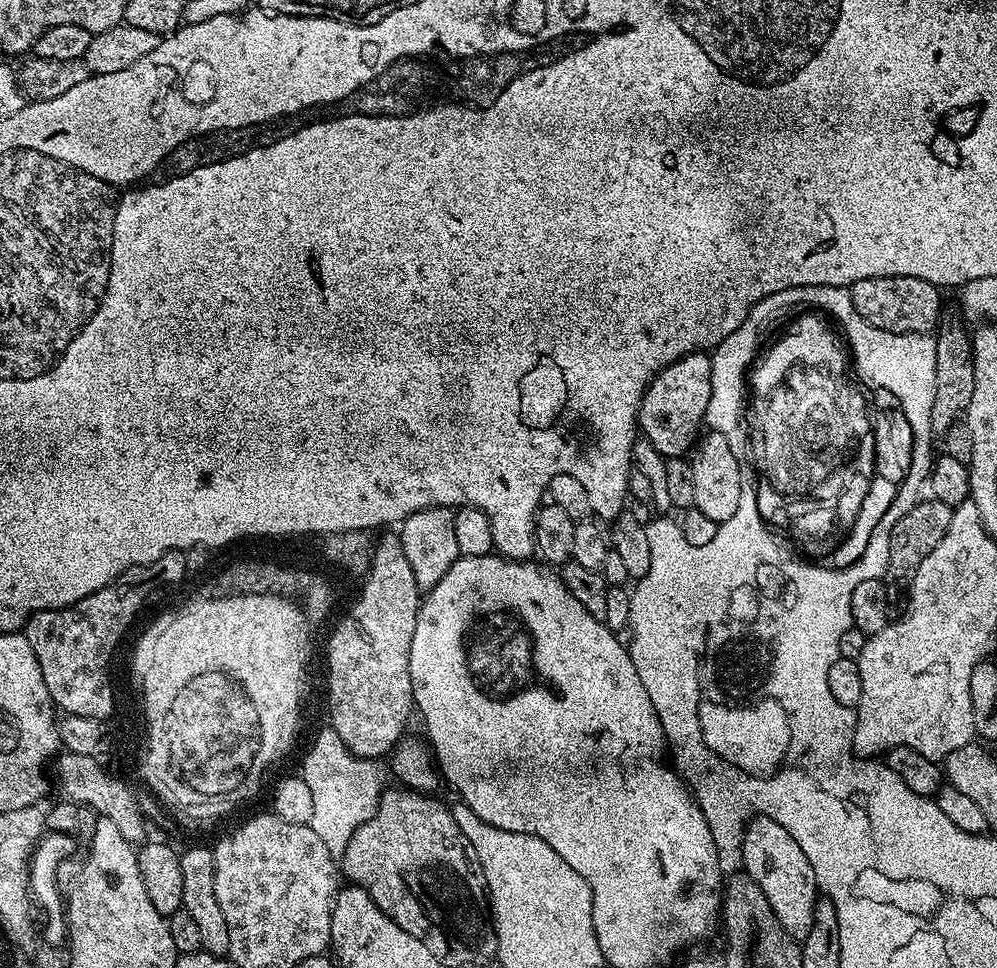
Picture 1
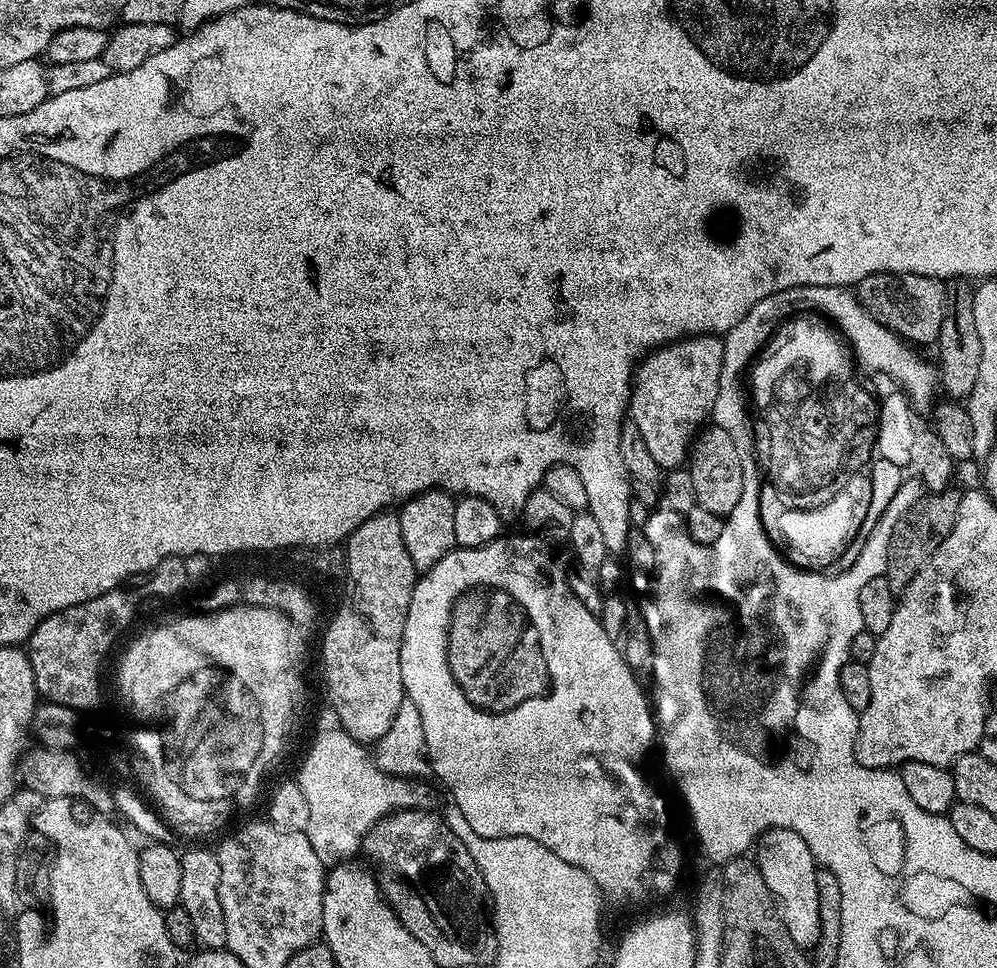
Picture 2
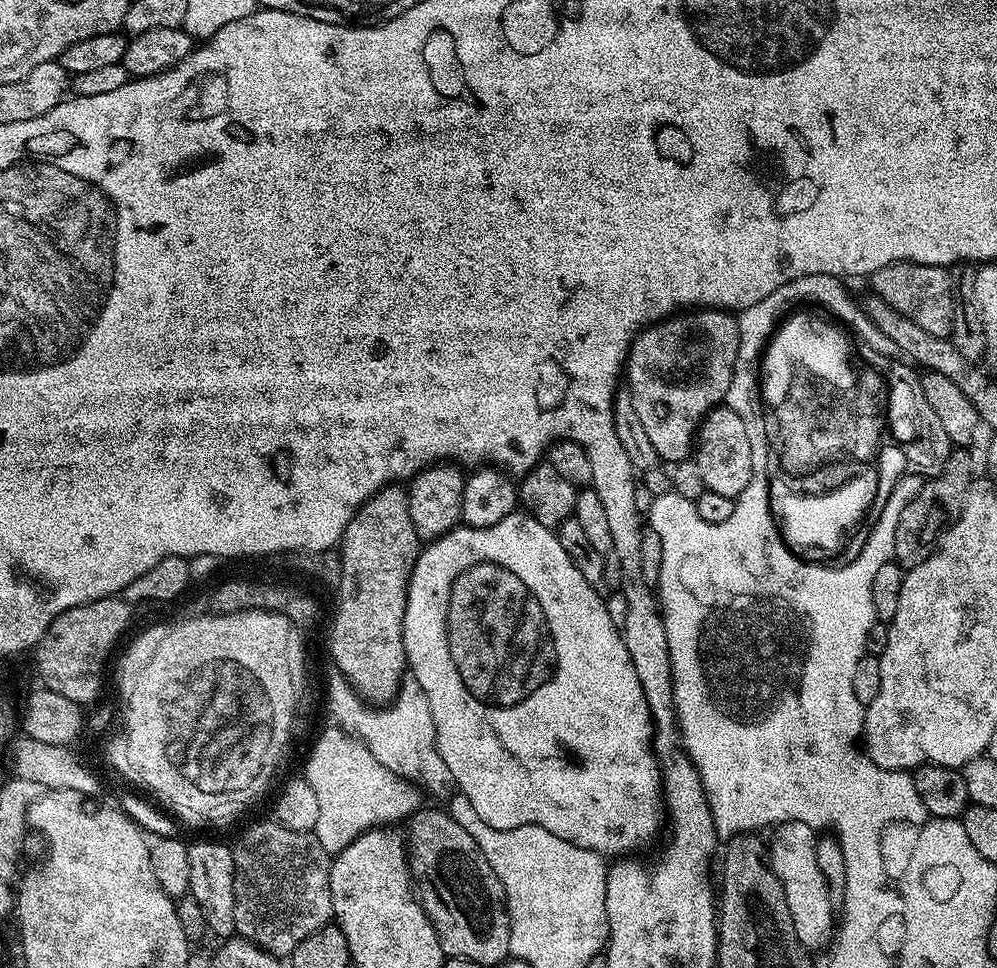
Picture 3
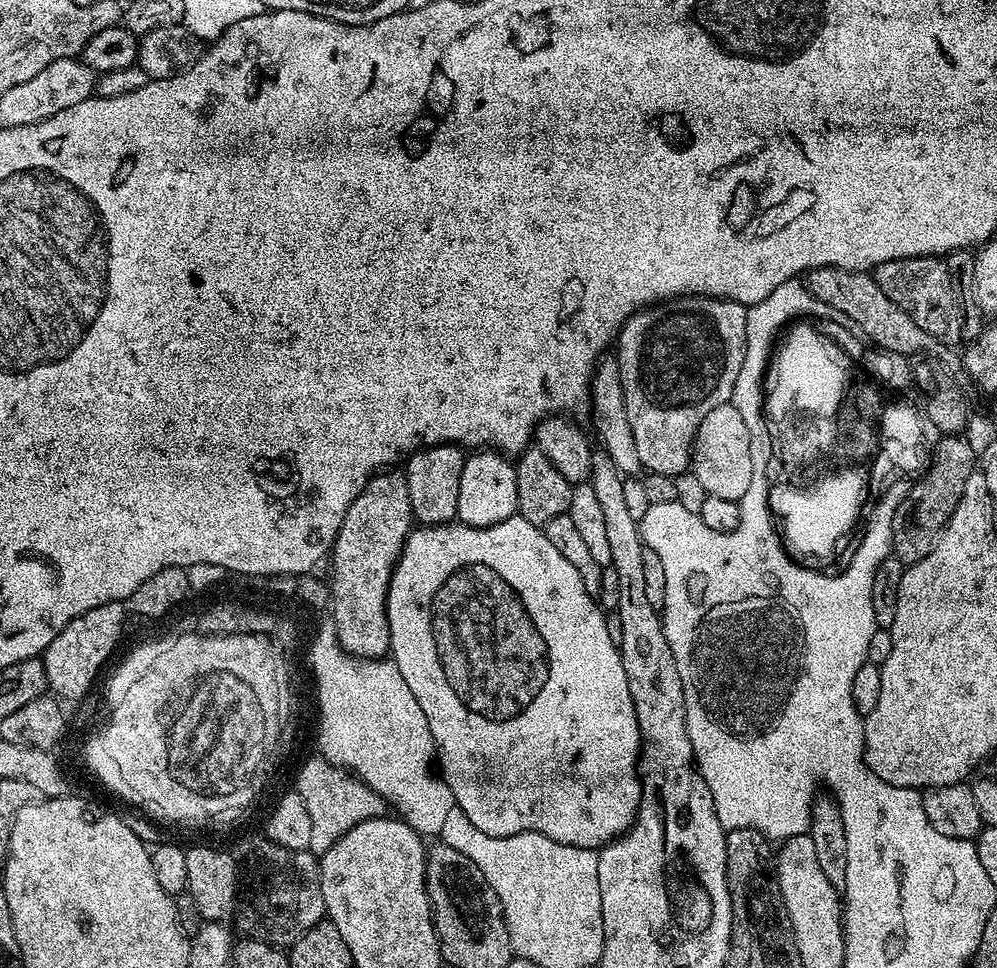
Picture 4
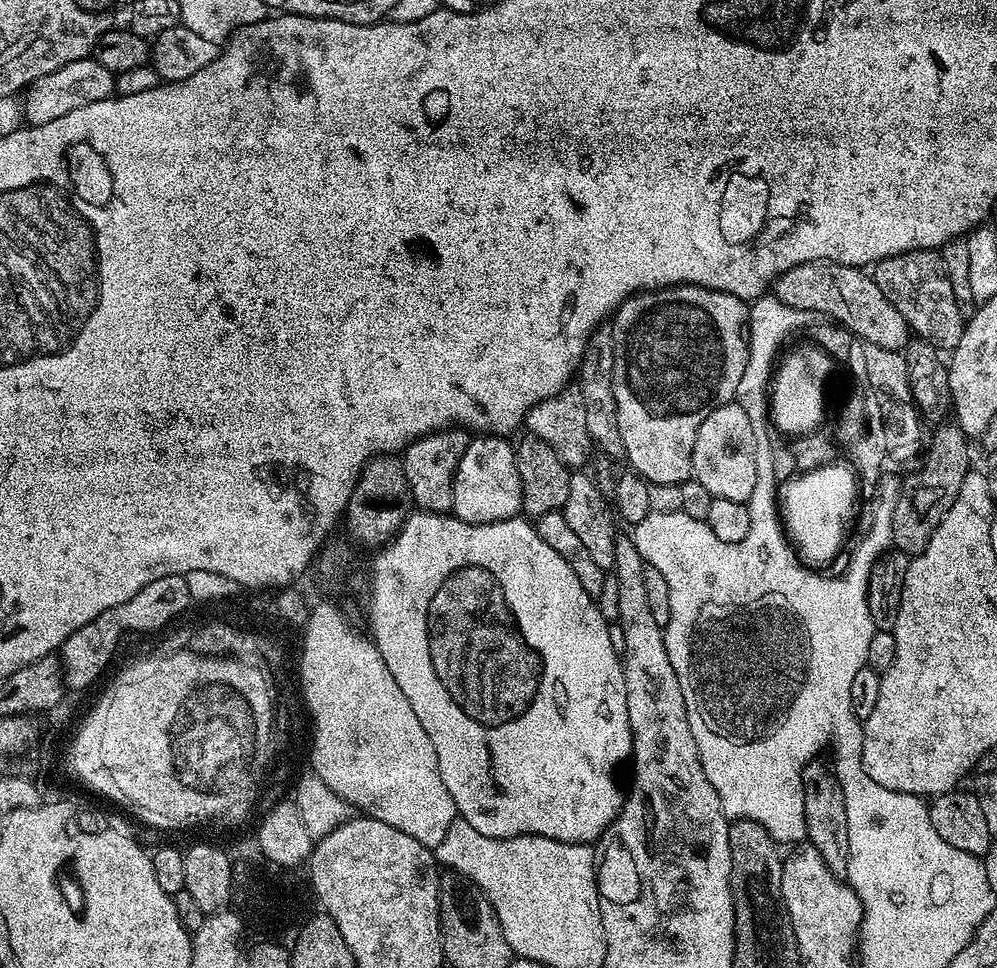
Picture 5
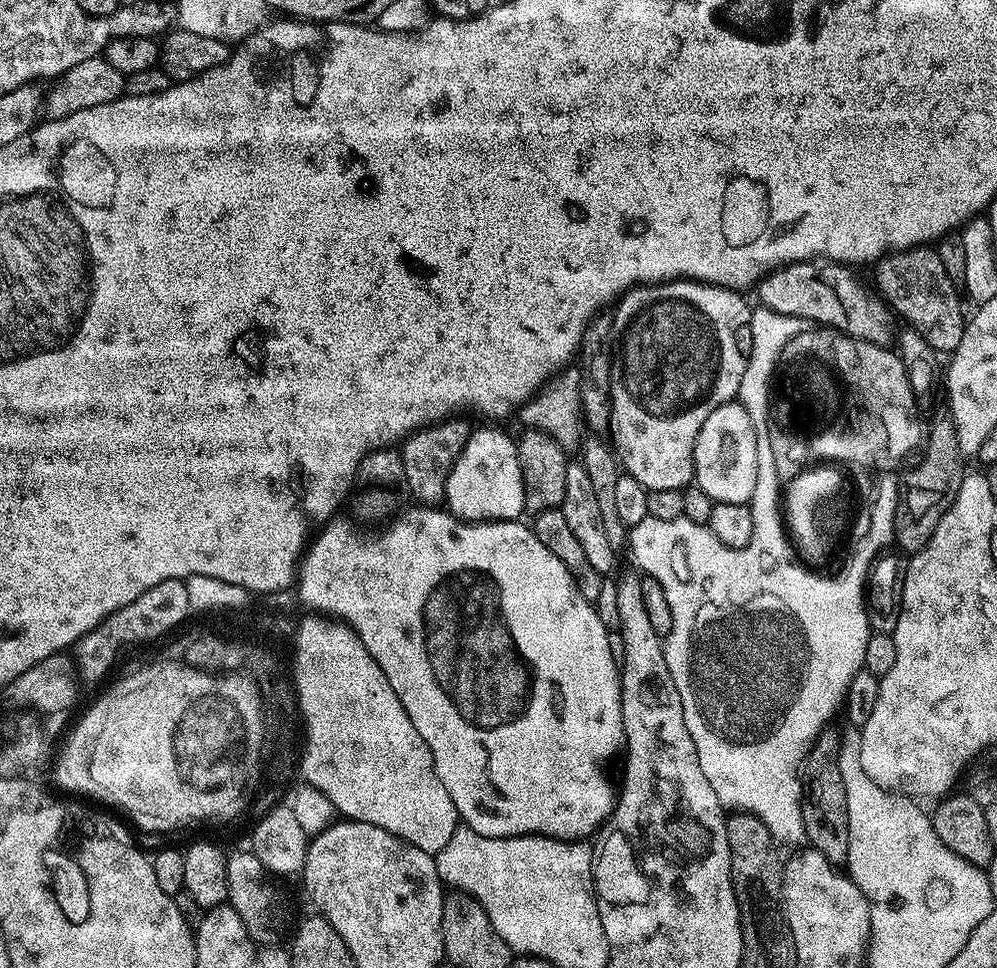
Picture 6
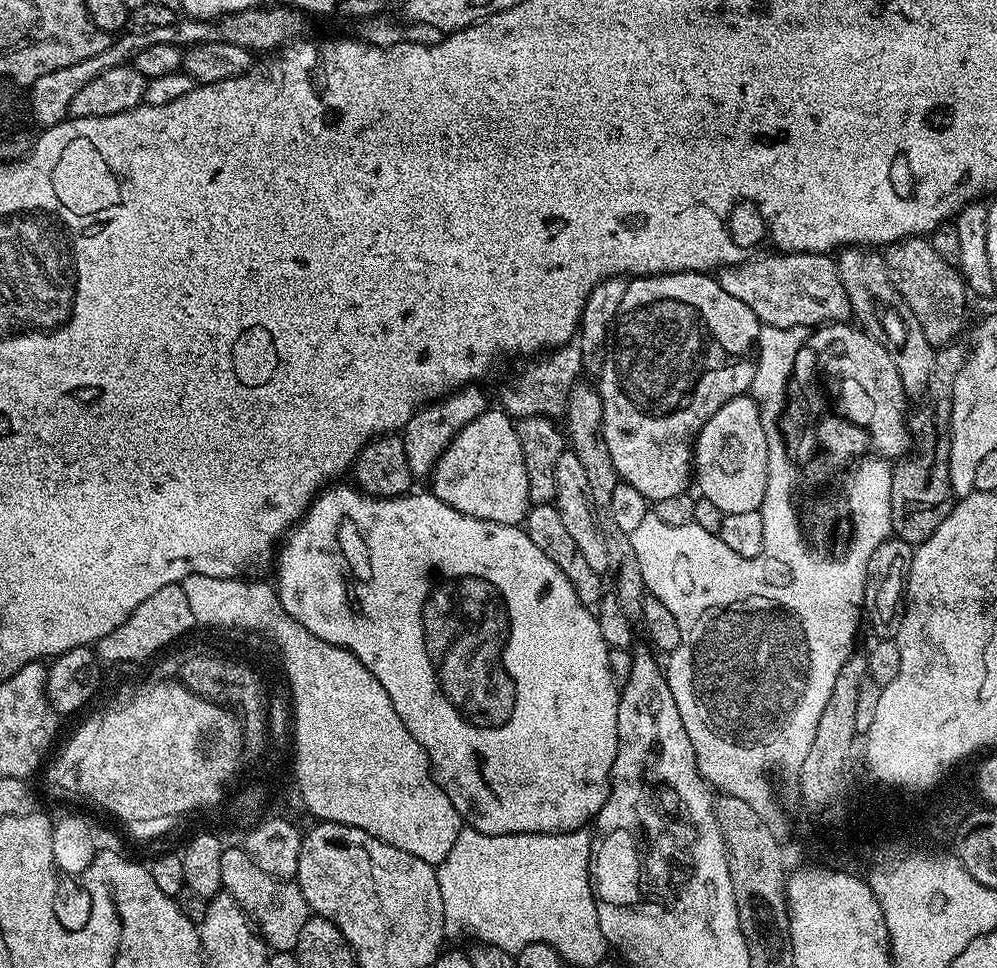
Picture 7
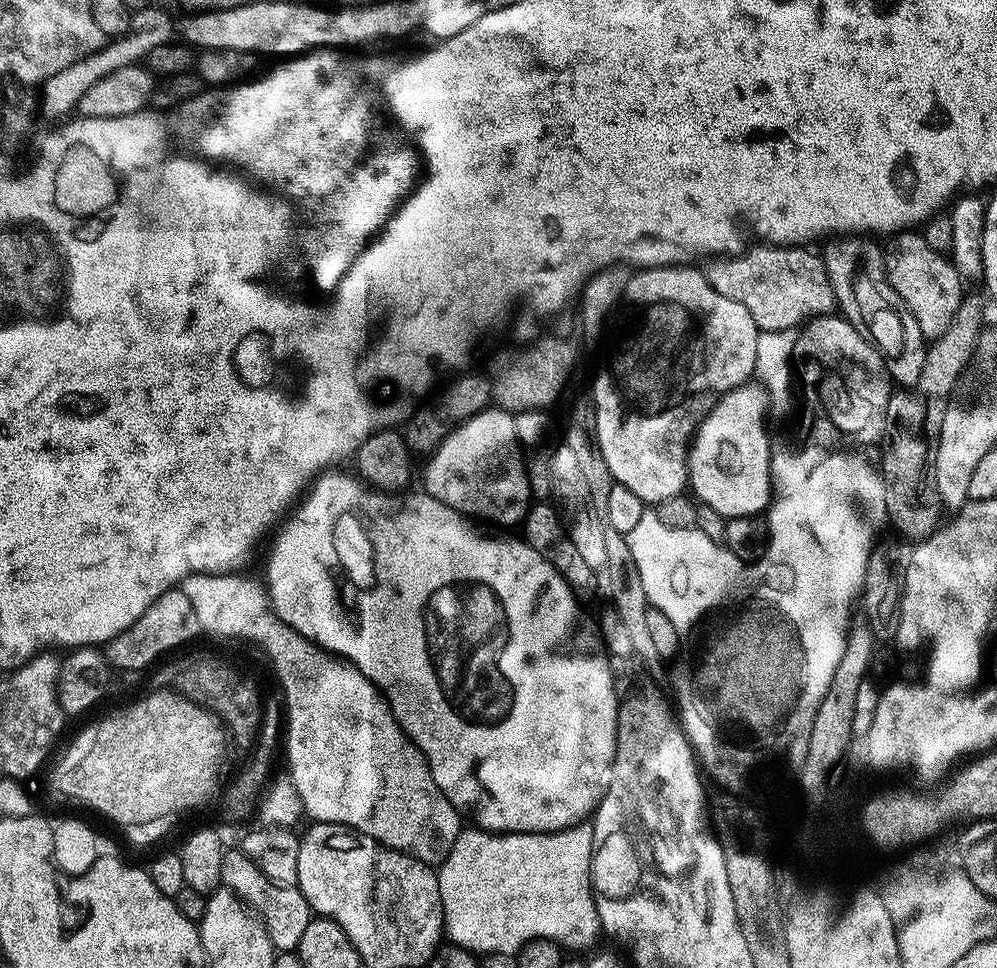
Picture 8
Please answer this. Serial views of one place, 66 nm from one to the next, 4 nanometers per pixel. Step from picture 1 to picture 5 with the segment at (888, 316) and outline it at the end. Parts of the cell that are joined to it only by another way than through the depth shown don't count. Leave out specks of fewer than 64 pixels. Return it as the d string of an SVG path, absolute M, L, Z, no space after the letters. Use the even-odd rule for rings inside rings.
M931 248L910 250L879 260L871 269L872 280L886 294L886 299L919 339L933 344L937 350L951 350L958 346L964 333L966 317L960 311L960 303L954 286L947 276L946 266L939 251Z

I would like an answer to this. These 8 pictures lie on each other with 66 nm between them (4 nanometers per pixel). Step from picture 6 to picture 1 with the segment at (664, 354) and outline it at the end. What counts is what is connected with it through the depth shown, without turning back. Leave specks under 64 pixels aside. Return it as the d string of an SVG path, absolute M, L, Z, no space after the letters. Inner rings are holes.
M703 351L690 352L681 360L663 368L648 383L648 389L644 391L644 401L640 404L638 428L643 439L645 436L652 443L653 450L661 452L661 457L684 456L693 447L701 431L699 428L704 424L706 406L710 400L711 373L711 355Z

